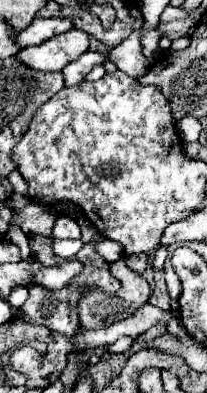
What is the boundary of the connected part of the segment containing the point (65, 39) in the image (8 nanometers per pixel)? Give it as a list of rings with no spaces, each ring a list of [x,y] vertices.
[[[71,29],[67,33],[51,37],[41,45],[21,49],[17,57],[37,71],[61,71],[69,61],[75,61],[87,49],[89,35],[85,31]]]

